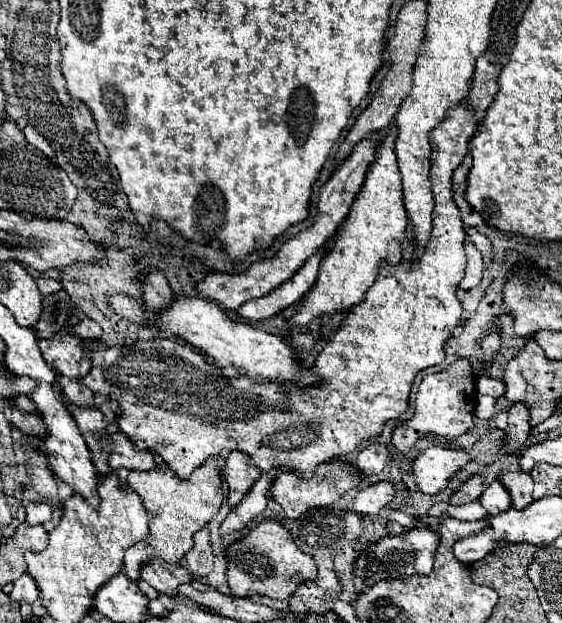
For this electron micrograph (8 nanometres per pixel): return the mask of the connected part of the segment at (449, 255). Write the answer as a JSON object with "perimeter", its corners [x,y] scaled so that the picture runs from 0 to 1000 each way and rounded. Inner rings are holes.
{"perimeter":[[[822,161],[811,173],[801,173],[794,193],[786,199],[779,199],[769,209],[769,215],[765,215],[765,234],[769,234],[765,292],[772,299],[776,331],[772,331],[772,343],[769,343],[772,356],[769,356],[765,388],[762,388],[751,414],[740,417],[740,424],[737,424],[737,417],[726,417],[726,421],[712,421],[708,427],[698,427],[698,430],[680,430],[669,456],[651,469],[651,482],[612,504],[612,517],[609,517],[605,530],[594,536],[594,543],[587,549],[577,552],[577,562],[569,565],[569,571],[559,581],[555,597],[562,597],[573,607],[569,616],[552,620],[552,623],[527,623],[527,620],[505,620],[505,616],[491,616],[491,613],[456,613],[456,610],[448,610],[441,604],[413,604],[413,607],[402,610],[402,604],[395,600],[395,594],[384,591],[381,584],[374,584],[349,559],[338,559],[327,549],[317,549],[317,546],[306,546],[306,543],[285,543],[285,539],[281,543],[263,543],[263,546],[242,546],[231,555],[196,555],[196,559],[189,559],[185,571],[181,571],[181,581],[167,584],[160,591],[160,597],[149,607],[142,607],[142,616],[153,620],[153,623],[160,623],[167,632],[185,632],[196,642],[206,642],[206,648],[210,648],[210,665],[206,665],[210,690],[221,700],[228,700],[228,706],[238,713],[242,722],[267,722],[267,726],[281,729],[288,735],[288,742],[299,745],[313,758],[313,764],[320,764],[324,770],[335,767],[345,751],[359,748],[367,742],[367,735],[374,735],[374,732],[395,732],[395,729],[413,726],[413,722],[427,722],[427,726],[441,729],[448,748],[463,751],[466,758],[477,758],[480,751],[495,751],[495,754],[516,754],[516,758],[530,761],[534,767],[555,767],[559,751],[566,751],[569,745],[587,742],[591,735],[609,735],[609,732],[630,726],[648,706],[676,700],[680,697],[680,684],[690,674],[701,674],[701,671],[708,671],[712,665],[719,665],[726,658],[726,636],[730,636],[730,623],[733,623],[733,613],[737,613],[740,600],[747,594],[754,594],[762,587],[772,587],[772,584],[783,584],[790,578],[790,552],[801,543],[808,523],[815,523],[819,507],[822,507],[822,488],[811,478],[811,465],[815,465],[819,449],[826,446],[826,424],[829,424],[829,417],[826,417],[826,382],[829,382],[829,372],[826,372],[826,360],[819,353],[819,337],[815,337],[815,331],[804,321],[801,286],[804,286],[808,270],[822,263],[822,257],[826,257],[826,250],[833,244],[833,225],[847,212],[847,196],[843,196],[840,183],[843,180],[833,177],[833,164]]]}

